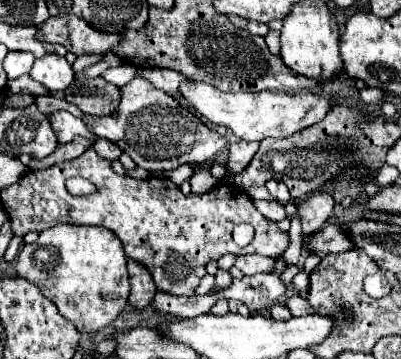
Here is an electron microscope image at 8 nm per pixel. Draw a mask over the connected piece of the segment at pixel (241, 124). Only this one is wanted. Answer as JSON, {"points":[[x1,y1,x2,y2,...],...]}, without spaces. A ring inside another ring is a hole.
{"points":[[185,79,181,85,181,93,187,103,209,123,223,125,231,129,243,141,263,141,267,137,289,137,305,127,311,127,325,119,331,109,331,101,319,97,315,93,279,93,279,91,261,91,261,93,223,93,207,83,197,83]]}

